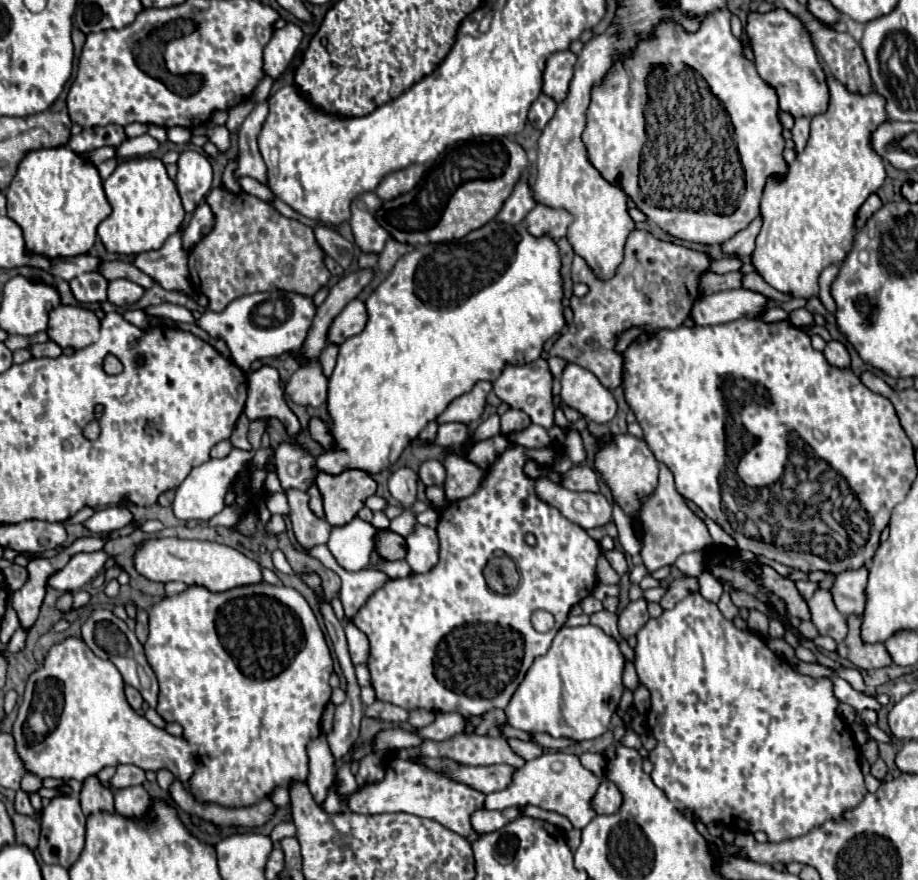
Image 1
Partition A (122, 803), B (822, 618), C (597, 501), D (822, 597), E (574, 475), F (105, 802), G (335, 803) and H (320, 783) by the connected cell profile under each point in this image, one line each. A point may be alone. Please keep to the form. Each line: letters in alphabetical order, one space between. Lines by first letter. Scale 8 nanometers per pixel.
A
B D
C
E
F
G
H

